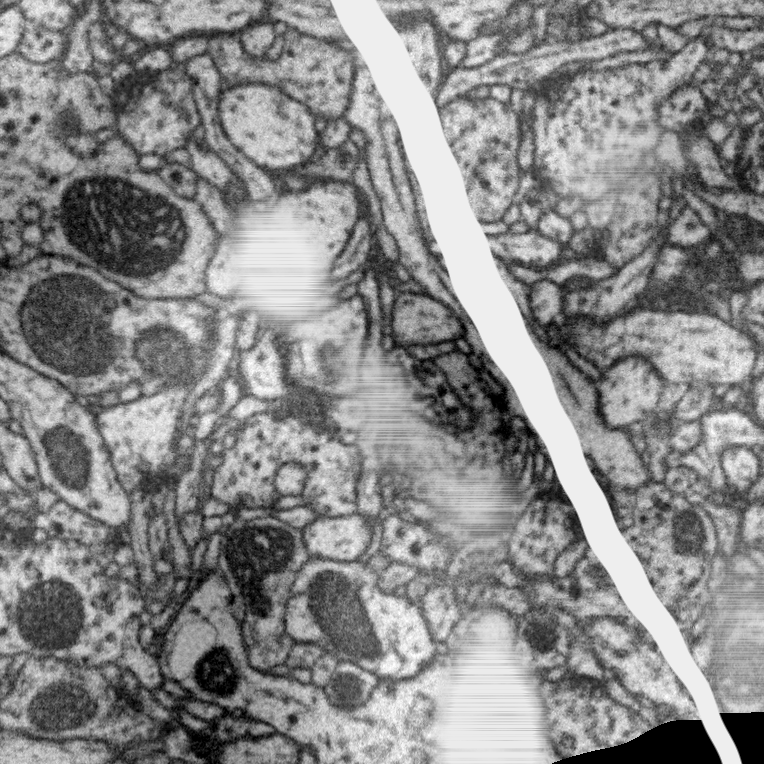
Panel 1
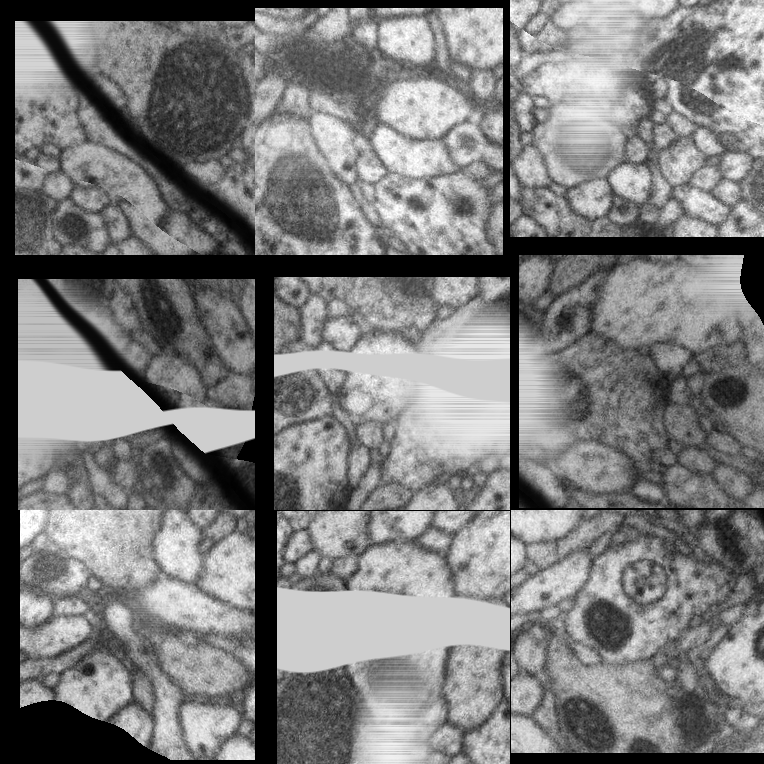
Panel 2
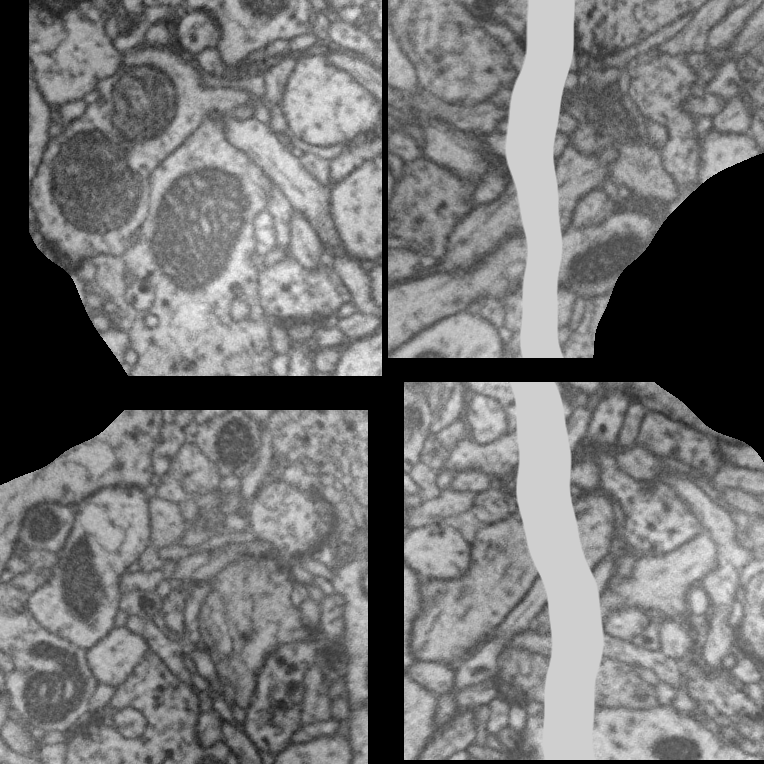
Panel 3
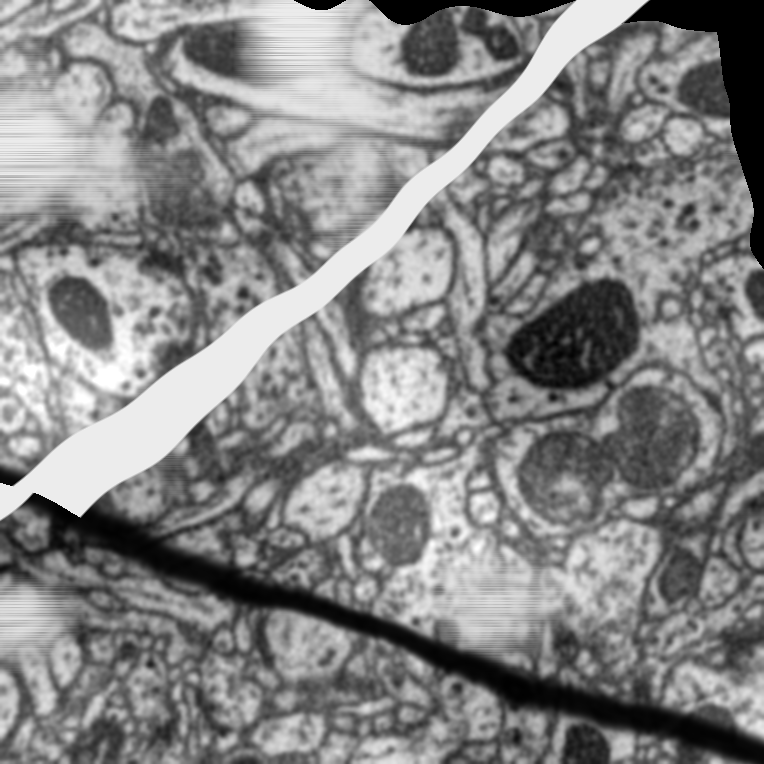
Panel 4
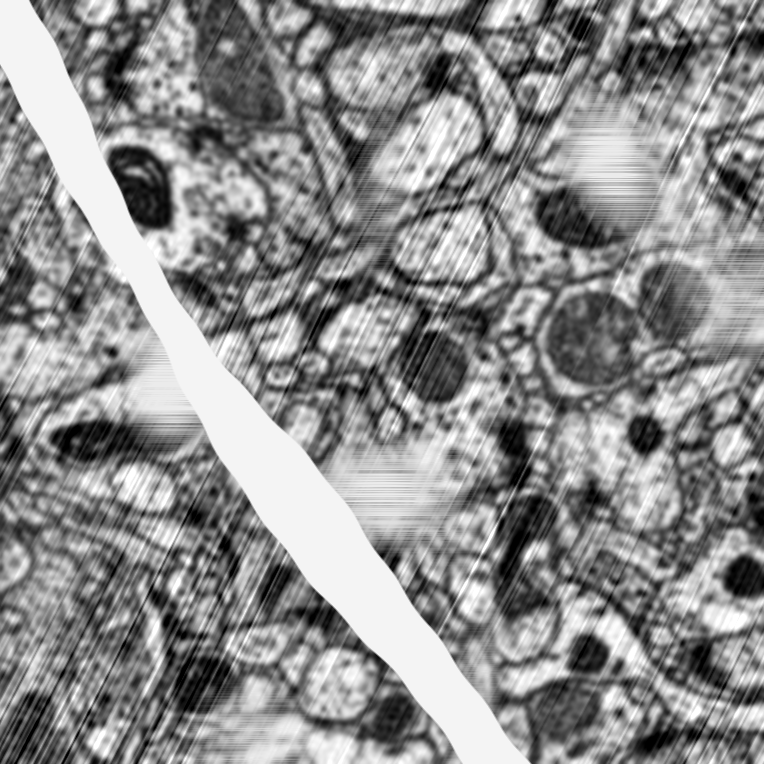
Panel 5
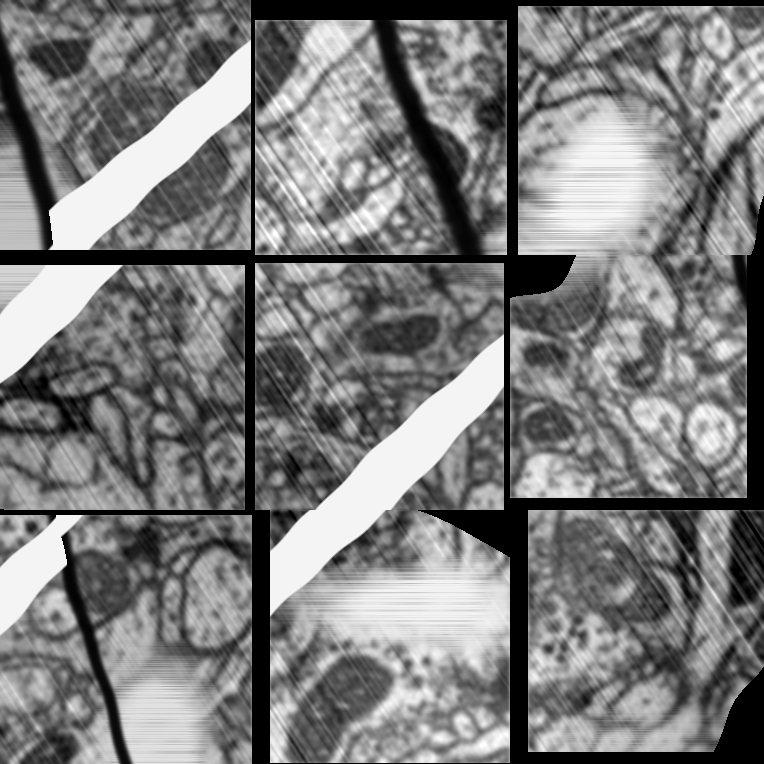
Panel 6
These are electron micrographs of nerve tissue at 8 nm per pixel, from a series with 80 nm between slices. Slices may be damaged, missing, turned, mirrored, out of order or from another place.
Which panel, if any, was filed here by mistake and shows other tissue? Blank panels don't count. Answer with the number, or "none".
2

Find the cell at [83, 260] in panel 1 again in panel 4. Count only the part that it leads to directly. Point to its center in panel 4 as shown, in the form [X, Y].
[600, 316]

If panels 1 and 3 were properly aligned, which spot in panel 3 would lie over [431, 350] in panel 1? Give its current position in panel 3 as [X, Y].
[306, 736]

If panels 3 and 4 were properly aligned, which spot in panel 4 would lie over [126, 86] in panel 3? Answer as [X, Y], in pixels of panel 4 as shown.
[572, 499]

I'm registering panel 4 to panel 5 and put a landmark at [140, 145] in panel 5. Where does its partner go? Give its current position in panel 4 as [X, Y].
[80, 273]

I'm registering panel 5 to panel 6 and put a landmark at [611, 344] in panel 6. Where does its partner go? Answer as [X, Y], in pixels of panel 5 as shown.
[532, 651]

